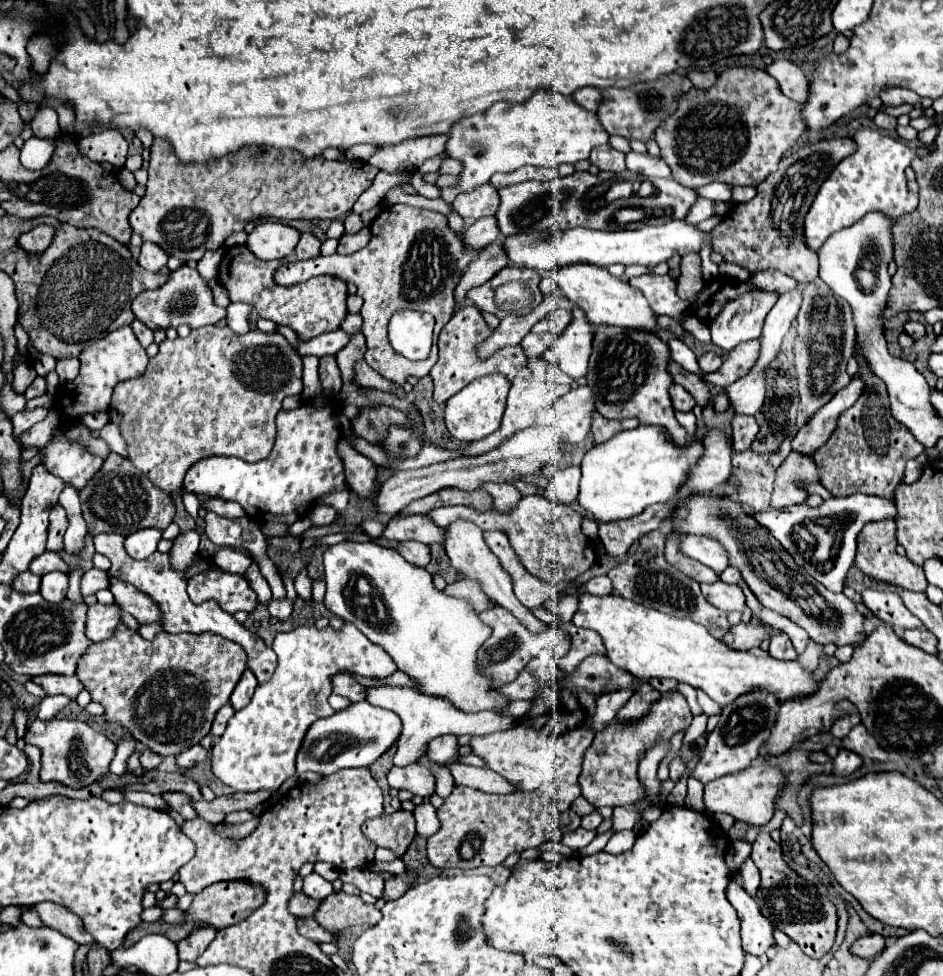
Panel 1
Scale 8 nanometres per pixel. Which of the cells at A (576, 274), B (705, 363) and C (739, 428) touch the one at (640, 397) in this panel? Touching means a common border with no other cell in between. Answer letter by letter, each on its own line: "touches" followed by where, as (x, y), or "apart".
A: touches (625, 327)
B: apart
C: apart

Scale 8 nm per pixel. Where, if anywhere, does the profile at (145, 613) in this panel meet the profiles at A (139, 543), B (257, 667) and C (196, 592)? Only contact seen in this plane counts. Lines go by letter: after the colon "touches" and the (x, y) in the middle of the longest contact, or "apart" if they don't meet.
A: apart
B: touches (140, 591)
C: apart

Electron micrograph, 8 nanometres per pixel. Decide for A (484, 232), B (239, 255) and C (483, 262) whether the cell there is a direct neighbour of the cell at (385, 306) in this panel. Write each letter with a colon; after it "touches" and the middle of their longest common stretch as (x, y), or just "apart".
A: touches (465, 246)
B: touches (304, 280)
C: touches (462, 276)

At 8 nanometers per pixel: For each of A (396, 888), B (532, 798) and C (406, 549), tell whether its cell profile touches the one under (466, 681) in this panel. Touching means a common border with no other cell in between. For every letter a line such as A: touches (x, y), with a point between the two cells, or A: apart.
A: apart
B: apart
C: touches (407, 560)

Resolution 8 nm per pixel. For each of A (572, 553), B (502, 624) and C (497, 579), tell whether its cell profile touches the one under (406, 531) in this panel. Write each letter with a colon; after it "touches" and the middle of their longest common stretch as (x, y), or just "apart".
A: touches (436, 521)
B: apart
C: touches (445, 537)

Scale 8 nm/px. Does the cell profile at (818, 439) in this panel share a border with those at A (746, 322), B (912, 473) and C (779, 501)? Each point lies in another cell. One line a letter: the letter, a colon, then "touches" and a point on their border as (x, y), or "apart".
A: apart
B: apart
C: touches (802, 454)

